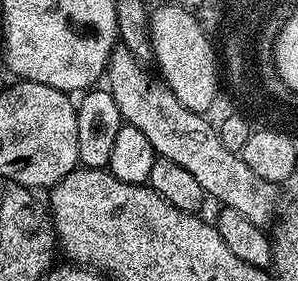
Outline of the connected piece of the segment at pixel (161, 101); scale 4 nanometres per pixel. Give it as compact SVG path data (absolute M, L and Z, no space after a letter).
M118 45L111 52L103 78L115 104L119 104L122 123L139 128L139 132L151 140L151 148L155 148L158 156L175 160L175 164L187 168L187 172L195 176L199 188L203 188L212 201L214 198L221 202L217 204L222 207L230 206L235 208L235 212L243 212L251 224L268 227L279 214L277 201L281 194L277 191L280 190L278 183L255 176L240 154L231 152L223 145L223 140L219 140L217 135L217 126L209 123L205 114L196 114L191 112L191 108L183 108L169 87L156 77L149 78L145 69L127 47Z

